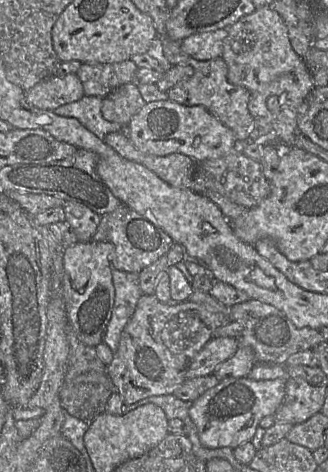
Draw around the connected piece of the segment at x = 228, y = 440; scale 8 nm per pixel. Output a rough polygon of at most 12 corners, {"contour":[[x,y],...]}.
{"contour":[[227,378],[189,415],[209,449],[251,441],[286,379]]}

